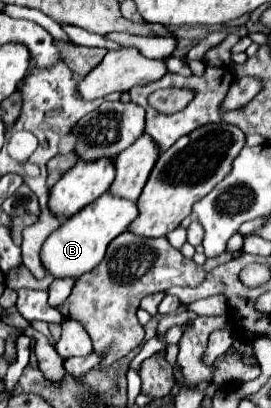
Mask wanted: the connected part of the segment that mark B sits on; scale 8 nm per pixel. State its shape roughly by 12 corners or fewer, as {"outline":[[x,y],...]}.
{"outline":[[103,194],[43,244],[53,278],[77,280],[137,216]]}

